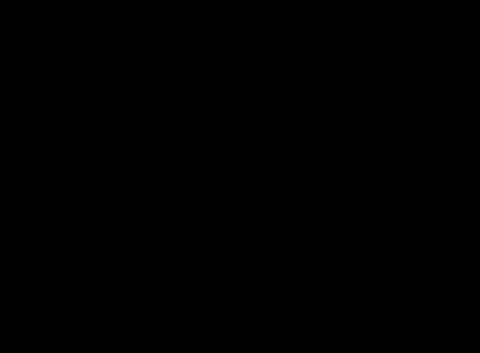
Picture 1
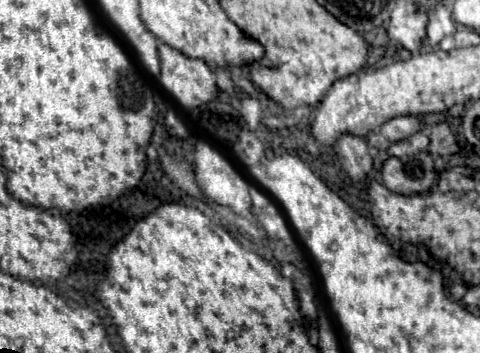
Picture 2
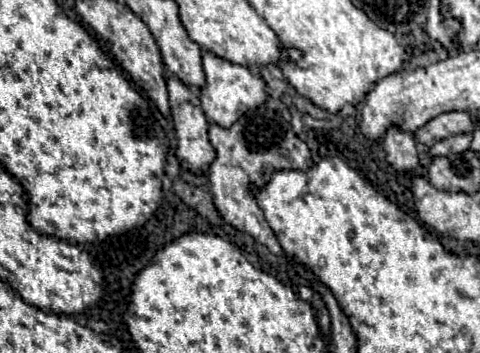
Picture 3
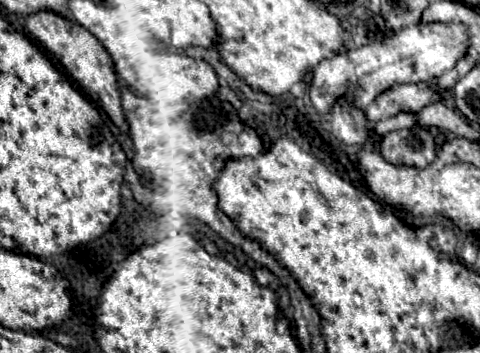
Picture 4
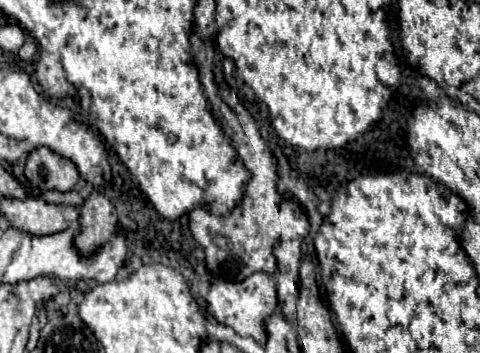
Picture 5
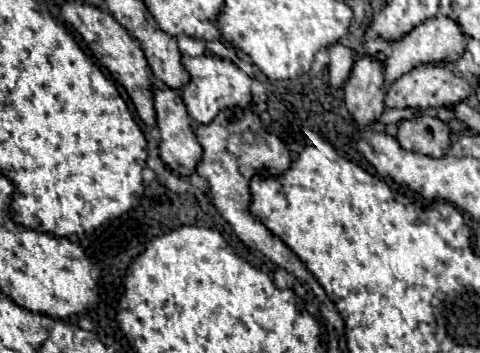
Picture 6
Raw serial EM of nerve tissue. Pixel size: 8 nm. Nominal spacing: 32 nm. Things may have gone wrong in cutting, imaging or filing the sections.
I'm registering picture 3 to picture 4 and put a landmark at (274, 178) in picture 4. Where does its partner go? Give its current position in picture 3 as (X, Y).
(322, 195)

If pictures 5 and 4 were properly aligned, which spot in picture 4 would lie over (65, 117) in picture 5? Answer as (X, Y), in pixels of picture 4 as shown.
(414, 202)

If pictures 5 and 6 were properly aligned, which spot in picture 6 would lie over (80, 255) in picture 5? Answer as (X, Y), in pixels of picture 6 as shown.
(369, 64)

